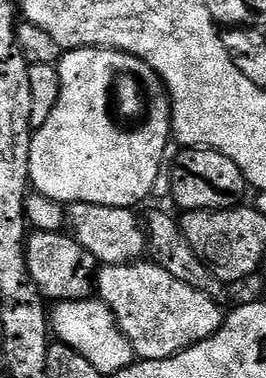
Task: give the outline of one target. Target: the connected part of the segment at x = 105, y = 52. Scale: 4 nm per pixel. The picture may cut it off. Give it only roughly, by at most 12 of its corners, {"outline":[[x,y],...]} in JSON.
{"outline":[[73,49],[30,147],[31,188],[123,209],[172,132],[142,59]]}

